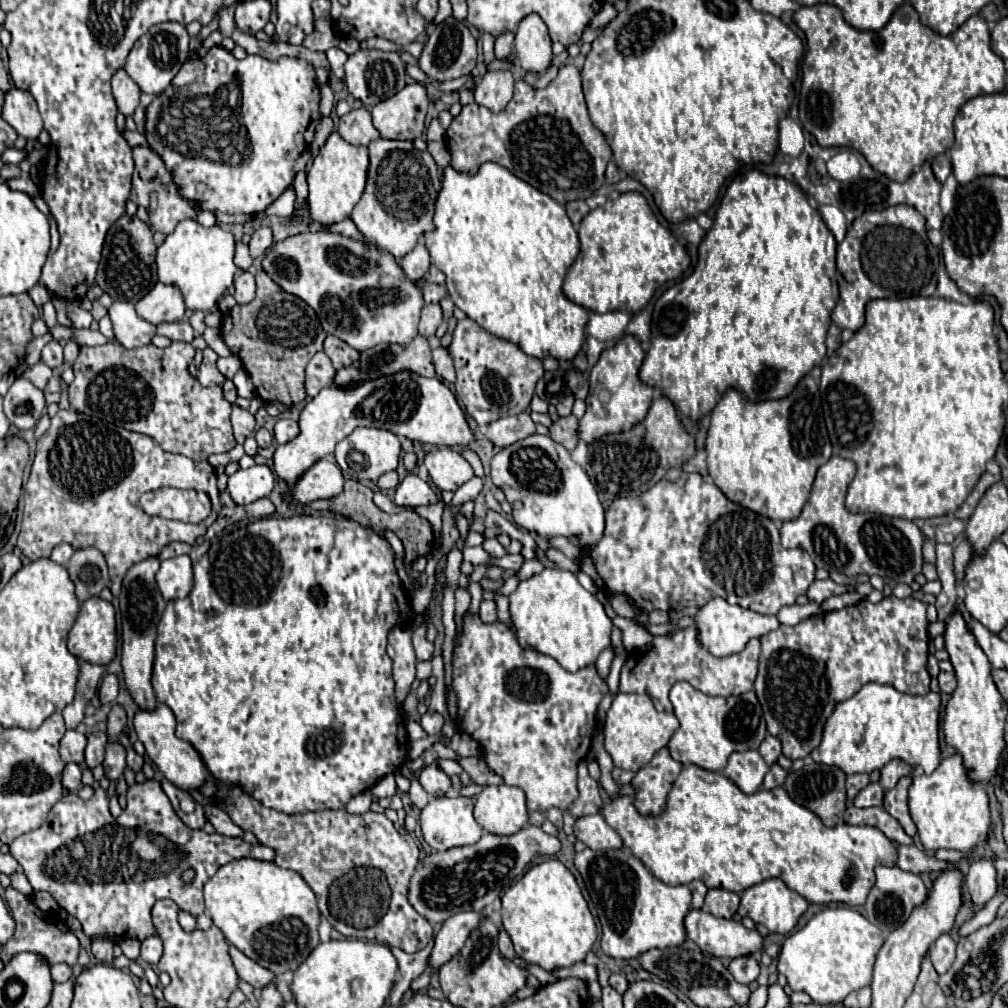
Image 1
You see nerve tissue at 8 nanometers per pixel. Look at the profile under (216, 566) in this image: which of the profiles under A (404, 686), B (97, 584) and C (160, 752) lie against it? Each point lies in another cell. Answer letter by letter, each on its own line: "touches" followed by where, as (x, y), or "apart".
A: touches (391, 662)
B: apart
C: touches (185, 739)

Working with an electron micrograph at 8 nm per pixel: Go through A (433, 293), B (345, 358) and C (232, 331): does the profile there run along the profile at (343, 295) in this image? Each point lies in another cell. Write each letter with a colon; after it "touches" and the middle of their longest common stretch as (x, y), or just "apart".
A: touches (420, 292)
B: touches (345, 342)
C: touches (298, 297)

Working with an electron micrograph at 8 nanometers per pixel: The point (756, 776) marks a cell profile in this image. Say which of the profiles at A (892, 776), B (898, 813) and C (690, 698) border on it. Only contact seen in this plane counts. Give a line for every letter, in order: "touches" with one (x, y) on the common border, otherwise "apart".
A: apart
B: apart
C: touches (737, 751)

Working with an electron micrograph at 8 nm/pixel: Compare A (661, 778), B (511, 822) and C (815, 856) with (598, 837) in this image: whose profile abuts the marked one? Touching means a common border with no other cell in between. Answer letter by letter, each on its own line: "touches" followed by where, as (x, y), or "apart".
A: apart
B: apart
C: touches (613, 828)

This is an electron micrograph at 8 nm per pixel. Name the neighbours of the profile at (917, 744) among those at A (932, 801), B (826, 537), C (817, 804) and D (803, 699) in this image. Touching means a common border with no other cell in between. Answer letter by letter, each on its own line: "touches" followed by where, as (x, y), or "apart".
A: touches (924, 770)
B: apart
C: touches (828, 765)
D: touches (854, 694)

